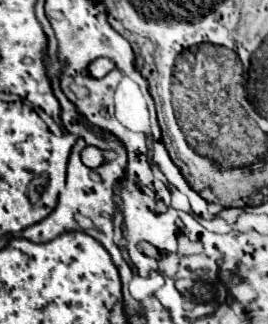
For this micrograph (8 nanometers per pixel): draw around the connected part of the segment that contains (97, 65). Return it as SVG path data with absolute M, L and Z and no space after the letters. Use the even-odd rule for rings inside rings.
M102 57L102 59L92 61L88 71L90 71L92 77L104 77L104 75L106 75L108 71L112 71L112 69L114 69L114 63L112 63L110 59L104 59L104 57Z

